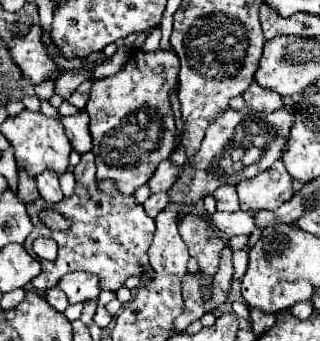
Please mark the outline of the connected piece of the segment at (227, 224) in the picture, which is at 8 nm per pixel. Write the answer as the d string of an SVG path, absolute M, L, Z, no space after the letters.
M238 210L238 212L214 212L212 222L228 238L238 236L238 234L252 236L256 232L256 212L254 210L248 210L248 212L242 212L242 210Z

